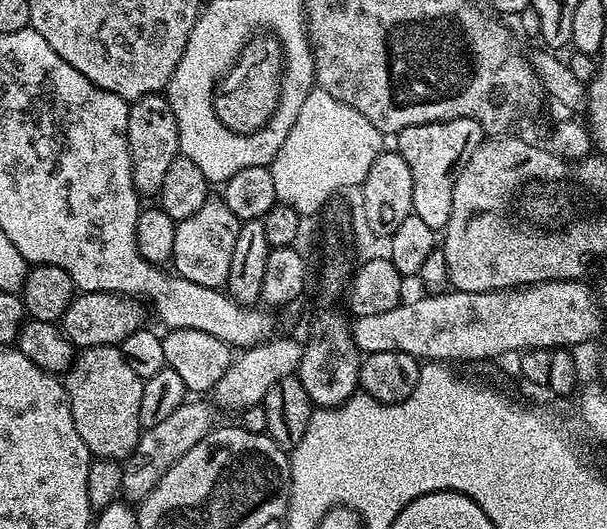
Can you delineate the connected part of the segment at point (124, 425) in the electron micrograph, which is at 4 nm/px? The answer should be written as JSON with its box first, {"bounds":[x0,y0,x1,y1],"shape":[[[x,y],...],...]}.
{"bounds":[63,345,145,461],"shape":[[[99,345],[78,350],[68,370],[64,372],[63,382],[65,392],[69,394],[75,429],[79,429],[79,437],[83,437],[83,445],[87,445],[90,456],[118,461],[128,459],[143,430],[139,421],[139,405],[143,402],[145,380],[139,377],[139,373],[132,371],[131,365],[127,365],[120,346]]]}

